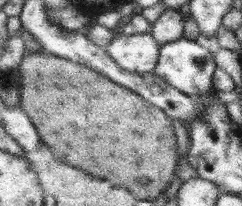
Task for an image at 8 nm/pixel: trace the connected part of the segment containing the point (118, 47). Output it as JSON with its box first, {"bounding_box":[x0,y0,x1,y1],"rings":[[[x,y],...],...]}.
{"bounding_box":[105,33,160,73],"rings":[[[151,33],[118,34],[105,51],[122,69],[132,73],[148,73],[156,67],[160,46]]]}

